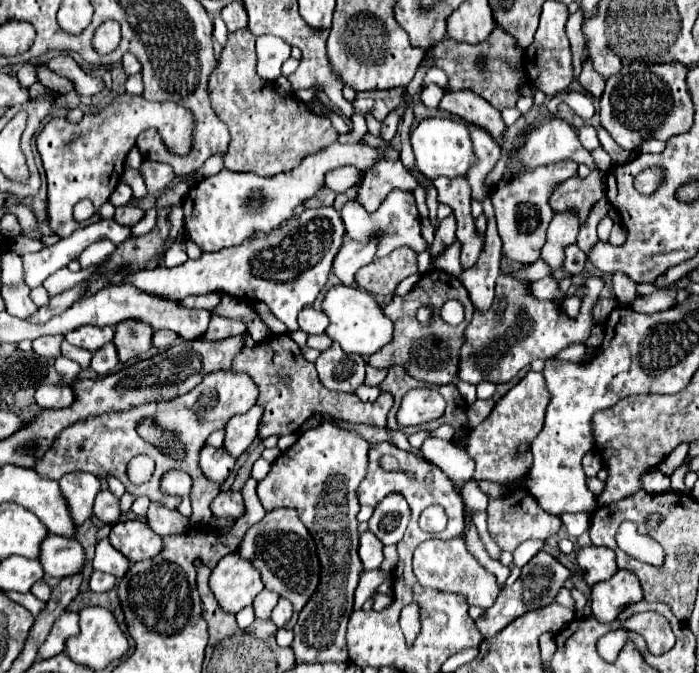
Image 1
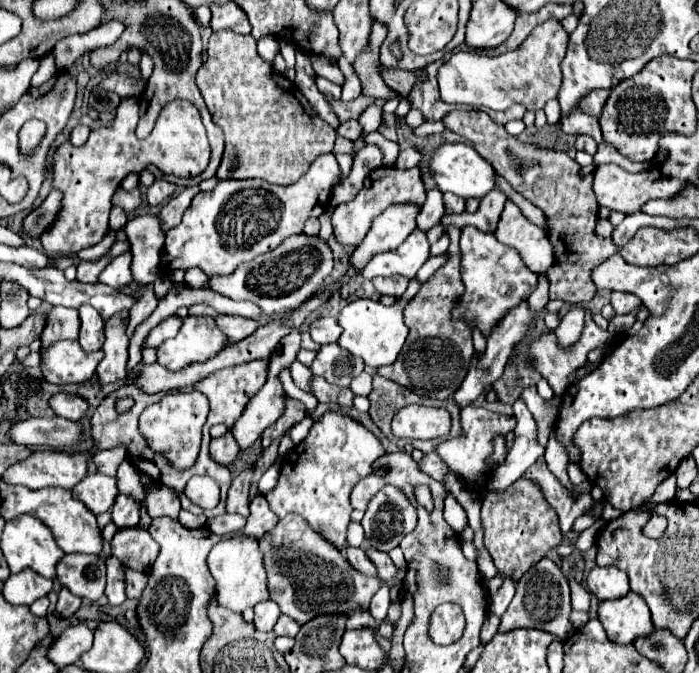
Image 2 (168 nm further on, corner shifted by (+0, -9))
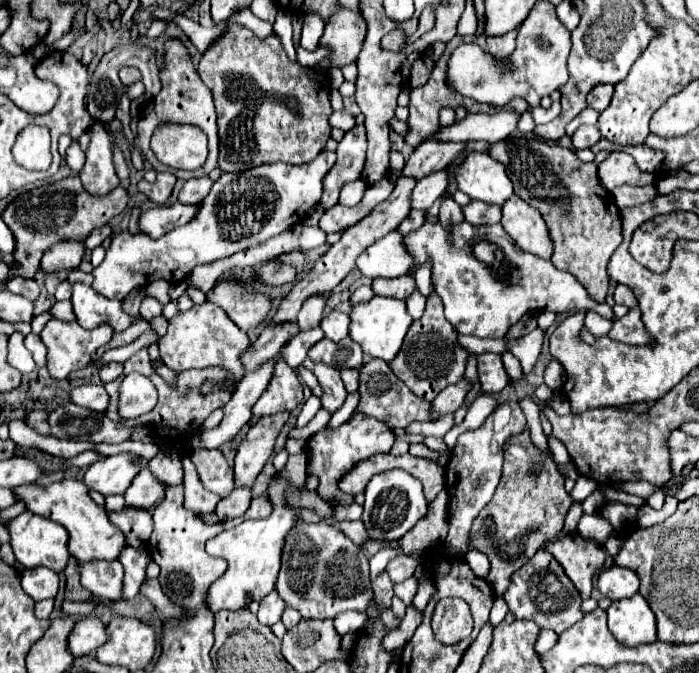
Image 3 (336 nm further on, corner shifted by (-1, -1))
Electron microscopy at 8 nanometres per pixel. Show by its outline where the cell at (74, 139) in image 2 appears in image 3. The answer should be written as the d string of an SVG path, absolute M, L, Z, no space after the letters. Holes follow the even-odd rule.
M77 141L69 147L65 161L67 161L67 165L69 165L71 171L75 171L75 173L81 171L81 167L83 167L83 163L85 163L85 153L79 149L79 143L77 143Z

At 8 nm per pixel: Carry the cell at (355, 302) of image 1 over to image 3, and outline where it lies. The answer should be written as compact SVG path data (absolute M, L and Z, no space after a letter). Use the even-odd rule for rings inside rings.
M373 297L371 301L353 307L349 337L361 345L365 355L377 357L377 359L383 359L389 363L401 349L405 333L411 327L411 323L413 323L413 319L407 315L405 301L399 301L393 297Z

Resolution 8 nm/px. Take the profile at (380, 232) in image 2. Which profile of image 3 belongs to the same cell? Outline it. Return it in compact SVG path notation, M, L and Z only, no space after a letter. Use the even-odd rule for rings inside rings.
M447 169L443 171L435 171L433 175L423 177L421 181L417 181L413 193L411 193L411 203L413 209L429 209L433 205L433 201L437 201L445 189L449 185L449 177L447 177Z

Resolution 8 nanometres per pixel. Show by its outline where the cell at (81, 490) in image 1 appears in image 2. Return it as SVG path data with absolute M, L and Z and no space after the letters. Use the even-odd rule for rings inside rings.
M100 473L88 475L72 489L72 495L74 499L82 501L94 515L100 515L112 507L118 495L116 479L108 475L100 475Z

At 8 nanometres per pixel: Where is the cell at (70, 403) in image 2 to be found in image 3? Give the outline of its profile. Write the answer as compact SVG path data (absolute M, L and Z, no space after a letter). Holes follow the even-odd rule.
M103 385L77 387L77 389L71 391L71 401L81 405L81 407L87 407L87 409L93 409L93 411L101 411L101 413L105 413L107 407L109 407L109 395L107 395Z

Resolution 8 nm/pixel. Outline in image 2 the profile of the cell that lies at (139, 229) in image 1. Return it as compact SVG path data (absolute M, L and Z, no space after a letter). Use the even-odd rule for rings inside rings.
M130 251L114 257L106 269L98 275L98 281L100 283L106 283L110 287L126 287L126 283L132 281L132 275L130 275L130 261L132 261L132 255Z

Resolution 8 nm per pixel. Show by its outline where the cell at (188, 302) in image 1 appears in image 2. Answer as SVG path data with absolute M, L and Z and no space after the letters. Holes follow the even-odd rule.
M170 315L164 323L156 325L150 335L146 337L146 345L144 347L158 347L164 339L168 337L174 337L182 327L182 317L176 317L176 315Z

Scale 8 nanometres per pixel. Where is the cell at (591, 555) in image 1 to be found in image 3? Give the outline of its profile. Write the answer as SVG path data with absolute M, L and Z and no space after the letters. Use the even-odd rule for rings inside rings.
M613 565L611 569L607 569L599 575L599 589L611 601L633 597L637 593L637 587L639 587L637 573L623 569L619 565Z

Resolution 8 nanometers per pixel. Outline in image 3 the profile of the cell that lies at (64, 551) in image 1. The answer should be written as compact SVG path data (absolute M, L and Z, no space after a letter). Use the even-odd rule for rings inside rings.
M89 561L81 563L81 585L97 599L119 601L123 597L123 565L119 561Z

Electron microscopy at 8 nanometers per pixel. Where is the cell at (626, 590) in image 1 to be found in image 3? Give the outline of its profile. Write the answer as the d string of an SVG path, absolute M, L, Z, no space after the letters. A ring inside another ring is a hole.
M639 593L629 599L613 601L607 609L607 615L609 629L621 645L637 647L657 641L655 615Z

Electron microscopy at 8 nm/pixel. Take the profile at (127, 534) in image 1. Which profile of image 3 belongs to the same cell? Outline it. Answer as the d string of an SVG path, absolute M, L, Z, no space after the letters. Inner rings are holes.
M123 507L119 513L109 513L111 523L115 523L127 537L127 545L143 547L153 531L153 519L147 509Z

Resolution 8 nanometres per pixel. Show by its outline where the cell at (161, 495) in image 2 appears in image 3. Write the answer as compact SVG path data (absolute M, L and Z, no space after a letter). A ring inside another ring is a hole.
M157 453L147 467L167 487L183 483L183 467L181 467L181 457L177 453Z

